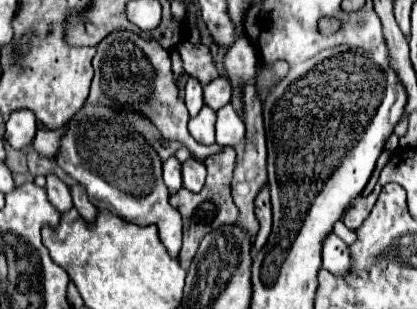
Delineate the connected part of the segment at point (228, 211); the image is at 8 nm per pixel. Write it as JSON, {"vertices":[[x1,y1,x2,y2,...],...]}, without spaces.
{"vertices":[[227,147,223,153,219,153,215,157,207,157,205,165,207,165,207,183,205,183,201,193,191,193,187,189,179,189,169,199,171,205,183,217,183,247,179,251,179,261,181,263,189,263,195,257,195,253,199,249,199,243,207,233,215,231,215,227,237,221,235,219,237,207,231,199,231,175,233,175,233,169,235,169,235,149]]}

